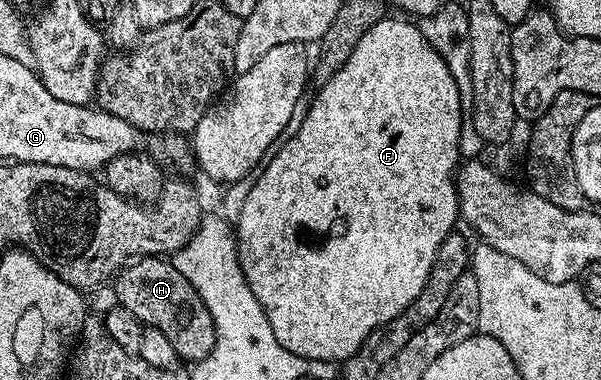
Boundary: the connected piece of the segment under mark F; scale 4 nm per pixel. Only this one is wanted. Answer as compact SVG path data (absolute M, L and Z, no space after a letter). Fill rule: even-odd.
M385 17L377 21L380 31L375 31L372 27L358 41L345 67L327 84L319 88L320 99L314 100L312 110L305 113L304 120L296 131L297 139L287 140L283 144L283 147L288 150L288 159L292 159L293 149L299 147L324 155L320 157L328 166L328 227L336 227L336 243L328 243L328 247L324 247L320 255L304 255L304 259L316 259L316 271L308 271L308 275L288 275L288 283L284 283L284 271L280 271L280 283L276 283L276 271L272 271L272 283L256 283L256 288L253 289L254 297L264 306L268 327L274 333L278 345L288 347L290 354L299 357L320 355L324 363L334 362L336 355L337 360L340 361L356 355L362 341L366 341L366 337L370 337L372 331L377 331L385 323L398 317L403 308L410 306L416 300L418 293L422 291L422 285L426 285L430 265L434 265L438 245L442 245L445 237L455 228L452 226L458 223L460 207L454 176L458 170L456 158L460 155L459 86L461 84L451 76L446 61L433 49L426 37L412 39L412 31L404 31L404 26L408 22L409 20L404 17L397 19ZM332 199L336 199L336 215L332 215Z

